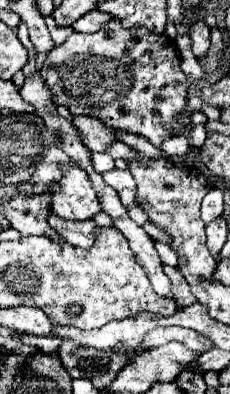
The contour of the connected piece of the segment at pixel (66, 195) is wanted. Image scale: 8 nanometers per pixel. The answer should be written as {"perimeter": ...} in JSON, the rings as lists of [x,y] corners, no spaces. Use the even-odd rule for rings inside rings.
{"perimeter":[[[59,163],[59,169],[63,171],[63,177],[57,191],[51,193],[53,213],[69,221],[91,219],[95,213],[99,213],[99,199],[91,183],[87,183],[87,175],[83,175],[83,171],[79,171],[75,165]]]}

